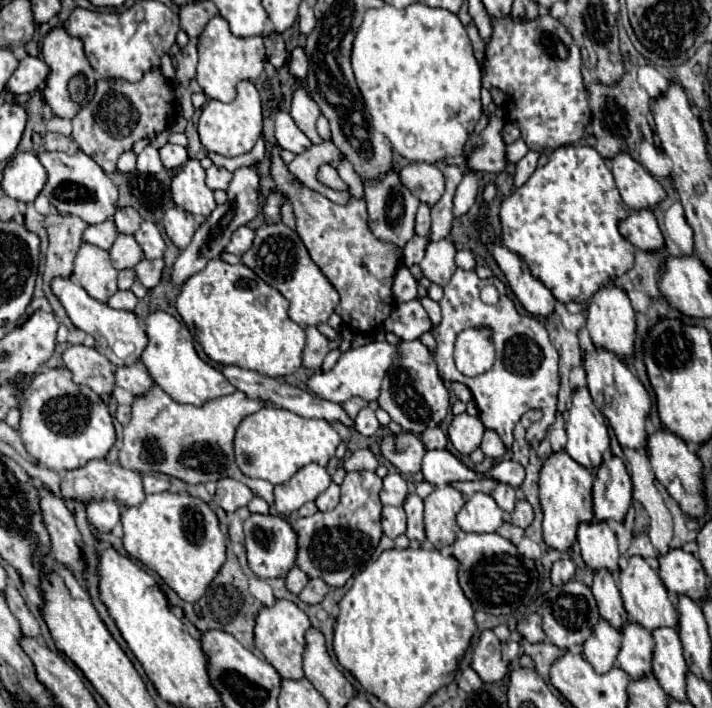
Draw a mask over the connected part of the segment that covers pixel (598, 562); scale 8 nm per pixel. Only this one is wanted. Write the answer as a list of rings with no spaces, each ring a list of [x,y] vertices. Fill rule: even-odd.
[[[580,522],[578,526],[578,544],[582,550],[584,562],[596,570],[596,566],[604,566],[612,572],[618,570],[618,540],[608,522]]]

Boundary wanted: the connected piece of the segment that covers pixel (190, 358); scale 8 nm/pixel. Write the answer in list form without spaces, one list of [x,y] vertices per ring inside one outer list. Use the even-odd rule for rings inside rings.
[[[152,312],[144,318],[146,334],[148,334],[148,346],[142,352],[142,362],[148,368],[152,380],[176,402],[180,404],[194,404],[202,406],[208,400],[232,394],[236,388],[226,380],[226,376],[200,360],[200,356],[194,350],[192,336],[184,324],[180,324],[174,316],[166,312]]]

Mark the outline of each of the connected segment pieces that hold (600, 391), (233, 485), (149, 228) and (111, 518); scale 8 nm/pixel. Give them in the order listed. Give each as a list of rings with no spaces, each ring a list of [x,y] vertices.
[[[596,348],[594,352],[586,352],[582,368],[586,372],[586,382],[588,382],[592,400],[596,408],[606,416],[612,430],[616,432],[618,442],[634,450],[646,446],[648,434],[644,424],[650,414],[650,396],[642,386],[642,382],[630,372],[630,368],[614,352],[606,352],[602,348]]]
[[[234,478],[218,480],[214,500],[226,512],[234,512],[238,508],[244,508],[252,498],[254,498],[252,490],[246,484],[242,484],[240,480],[234,480]]]
[[[144,220],[140,230],[134,234],[134,238],[140,244],[140,248],[144,250],[148,260],[162,258],[162,254],[164,254],[164,240],[162,240],[160,230],[158,230],[158,226],[154,222]]]
[[[112,500],[88,502],[86,512],[90,524],[94,524],[100,532],[110,532],[120,522],[120,506]]]

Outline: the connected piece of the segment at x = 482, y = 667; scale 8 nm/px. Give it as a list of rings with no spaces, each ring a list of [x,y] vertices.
[[[484,630],[472,652],[472,668],[482,682],[498,682],[506,676],[508,666],[500,658],[500,640],[492,630]]]

